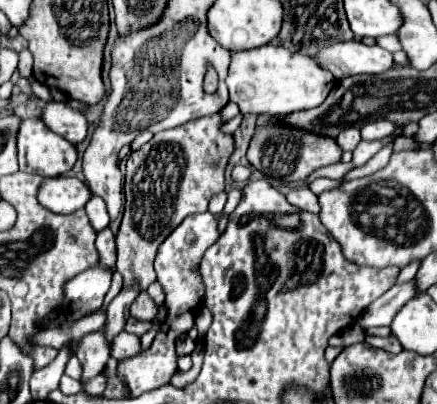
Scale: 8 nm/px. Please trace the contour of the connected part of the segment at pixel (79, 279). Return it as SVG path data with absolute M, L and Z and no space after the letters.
M109 227L97 233L95 245L99 251L99 263L83 271L81 275L75 275L63 287L63 311L71 321L77 321L83 315L99 309L111 285L111 271L117 261L117 247Z

